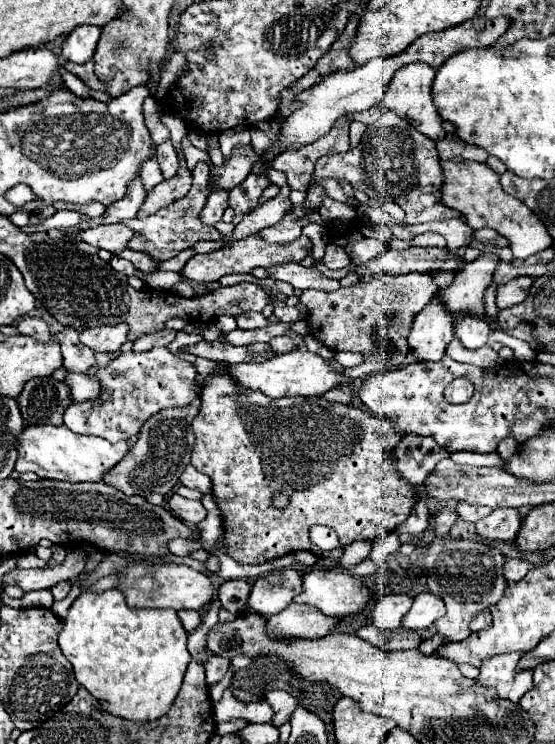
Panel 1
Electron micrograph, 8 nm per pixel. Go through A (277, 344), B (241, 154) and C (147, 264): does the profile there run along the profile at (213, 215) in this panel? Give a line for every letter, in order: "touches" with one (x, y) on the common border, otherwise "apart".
A: apart
B: touches (221, 189)
C: apart

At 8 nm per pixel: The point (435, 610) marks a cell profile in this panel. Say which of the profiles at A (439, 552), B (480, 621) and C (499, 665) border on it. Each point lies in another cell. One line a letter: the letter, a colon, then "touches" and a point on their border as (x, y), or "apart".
A: touches (444, 604)
B: apart
C: apart

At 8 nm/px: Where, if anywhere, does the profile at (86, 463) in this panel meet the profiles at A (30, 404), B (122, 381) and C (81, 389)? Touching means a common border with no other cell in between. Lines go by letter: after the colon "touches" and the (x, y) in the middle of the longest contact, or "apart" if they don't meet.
A: touches (44, 424)
B: touches (92, 435)
C: apart

